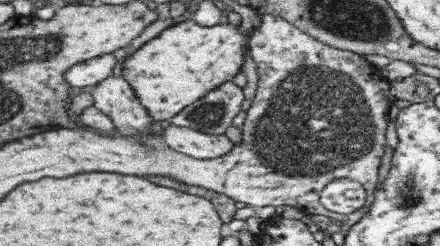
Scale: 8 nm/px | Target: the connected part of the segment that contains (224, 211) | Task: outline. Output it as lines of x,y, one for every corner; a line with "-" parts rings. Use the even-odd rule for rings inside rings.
146,176
146,179
157,185
171,187
172,189
183,191
191,195
205,197
205,199
209,199
209,201
215,205
215,209
217,209
217,213
219,213
219,217
221,217
223,223
227,224
232,220
231,217
234,215
236,210
234,206
235,201
223,193
218,193
197,185
185,184
177,179
170,179
168,177

